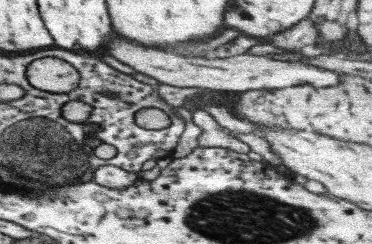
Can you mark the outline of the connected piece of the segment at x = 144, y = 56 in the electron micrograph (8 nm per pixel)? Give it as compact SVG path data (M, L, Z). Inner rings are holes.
M113 37L106 44L106 51L119 63L131 67L137 73L143 73L158 83L173 87L197 87L213 90L217 93L239 93L249 89L285 89L293 85L335 85L337 79L333 73L323 71L321 67L309 67L304 61L289 62L269 58L267 55L256 56L249 53L226 58L203 58L195 56L179 56L166 49L145 47L141 44L125 41L121 37Z

